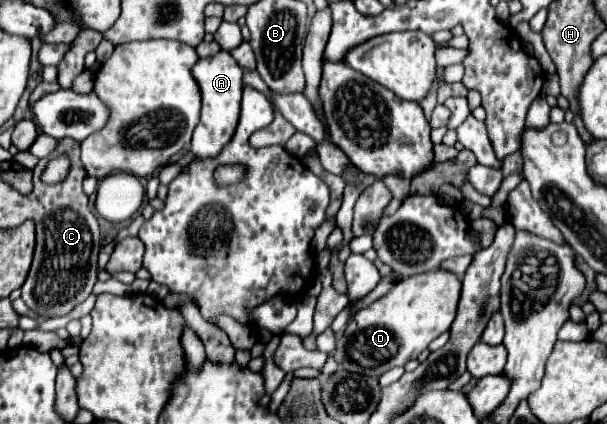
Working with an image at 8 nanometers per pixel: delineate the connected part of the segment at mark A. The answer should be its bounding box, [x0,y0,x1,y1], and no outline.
[190,51,244,157]

